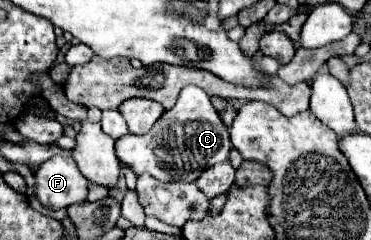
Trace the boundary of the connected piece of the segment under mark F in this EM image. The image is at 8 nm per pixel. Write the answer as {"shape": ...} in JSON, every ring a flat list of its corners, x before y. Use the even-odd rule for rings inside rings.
{"shape":[[53,156,35,174,37,198,45,208,59,210,87,200,89,182,81,176,73,158]]}

